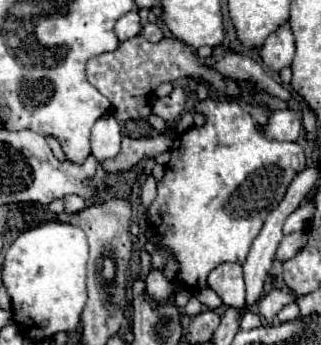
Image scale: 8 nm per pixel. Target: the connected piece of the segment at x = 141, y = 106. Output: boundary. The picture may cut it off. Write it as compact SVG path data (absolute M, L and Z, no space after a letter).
M141 34L123 42L115 52L99 54L87 62L87 78L89 82L109 98L111 108L115 118L119 122L125 120L137 120L137 118L147 118L151 114L151 106L155 102L155 90L161 82L173 82L177 78L199 78L205 84L213 86L217 94L237 98L241 96L247 88L237 84L233 78L227 78L219 74L215 68L207 66L197 58L197 54L181 40L177 38L163 38L161 42L153 44L145 40Z

